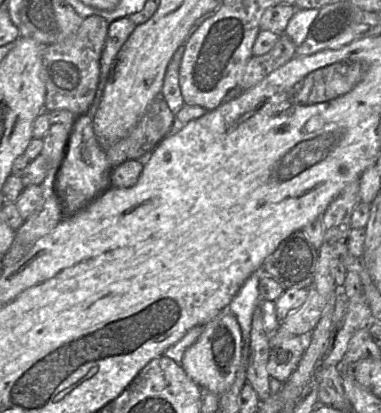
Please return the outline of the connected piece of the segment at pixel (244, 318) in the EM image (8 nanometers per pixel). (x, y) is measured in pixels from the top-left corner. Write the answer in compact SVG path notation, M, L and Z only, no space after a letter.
M260 271L251 274L233 297L227 309L238 321L242 336L242 346L244 347L244 358L247 358L247 367L249 364L249 336L253 314L262 300L258 291L260 276Z

